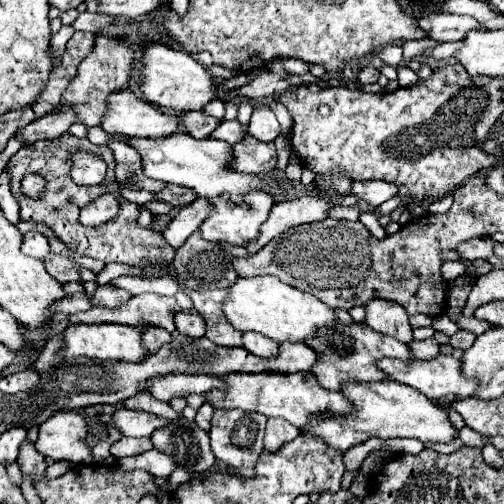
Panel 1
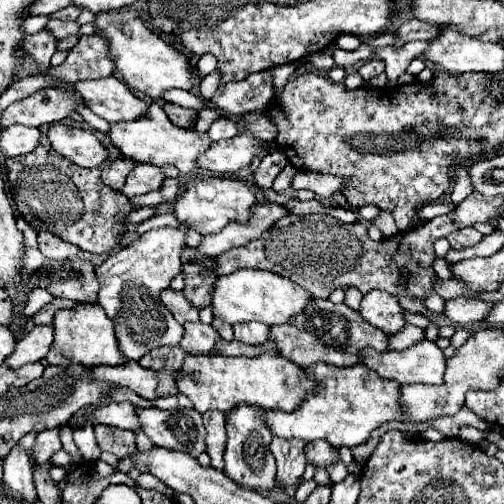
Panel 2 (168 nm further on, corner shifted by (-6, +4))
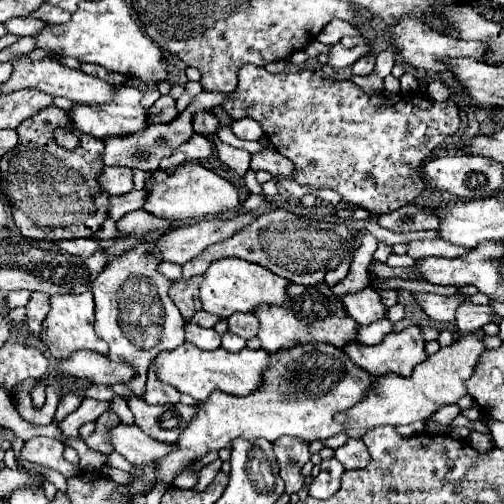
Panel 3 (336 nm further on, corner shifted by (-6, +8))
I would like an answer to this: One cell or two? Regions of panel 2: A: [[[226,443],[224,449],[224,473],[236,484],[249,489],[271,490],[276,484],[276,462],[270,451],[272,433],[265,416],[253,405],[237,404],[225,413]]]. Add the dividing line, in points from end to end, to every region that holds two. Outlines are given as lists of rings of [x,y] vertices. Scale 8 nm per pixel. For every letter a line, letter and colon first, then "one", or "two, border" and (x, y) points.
A: one

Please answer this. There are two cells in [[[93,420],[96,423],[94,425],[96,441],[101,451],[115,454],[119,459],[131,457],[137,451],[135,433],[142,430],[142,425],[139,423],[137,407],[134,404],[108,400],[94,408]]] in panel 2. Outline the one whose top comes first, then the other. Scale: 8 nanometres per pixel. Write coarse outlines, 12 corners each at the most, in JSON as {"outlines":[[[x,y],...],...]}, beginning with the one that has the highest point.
{"outlines":[[[108,400],[94,408],[96,424],[142,430],[137,407]],[[95,424],[101,451],[119,459],[131,457],[136,434]]]}

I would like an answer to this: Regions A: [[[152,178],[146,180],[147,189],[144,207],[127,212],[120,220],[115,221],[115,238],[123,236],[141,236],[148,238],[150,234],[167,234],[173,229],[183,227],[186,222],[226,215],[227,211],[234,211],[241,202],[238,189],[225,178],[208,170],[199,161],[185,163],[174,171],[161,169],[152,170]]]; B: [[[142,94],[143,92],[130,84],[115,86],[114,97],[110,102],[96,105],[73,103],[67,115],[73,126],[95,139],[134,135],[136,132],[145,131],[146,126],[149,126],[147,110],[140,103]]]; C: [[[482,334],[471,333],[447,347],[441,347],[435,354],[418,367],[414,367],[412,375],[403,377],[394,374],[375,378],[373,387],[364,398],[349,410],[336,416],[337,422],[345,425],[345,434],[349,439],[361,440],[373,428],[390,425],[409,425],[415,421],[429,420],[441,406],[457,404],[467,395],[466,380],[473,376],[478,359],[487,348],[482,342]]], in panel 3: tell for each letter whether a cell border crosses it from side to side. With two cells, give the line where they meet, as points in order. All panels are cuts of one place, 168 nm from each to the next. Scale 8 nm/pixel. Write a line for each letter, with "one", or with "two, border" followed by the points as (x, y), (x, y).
A: two, border (142, 209), (154, 215), (181, 219), (185, 222)
B: one
C: one

